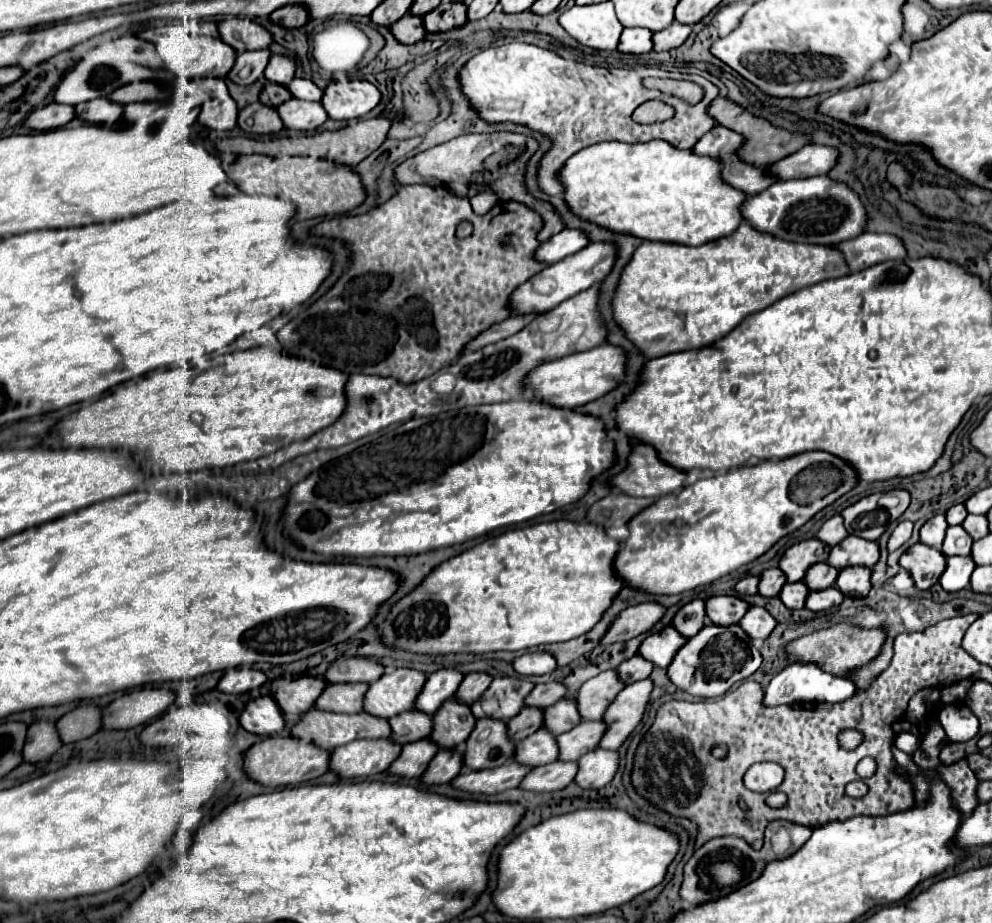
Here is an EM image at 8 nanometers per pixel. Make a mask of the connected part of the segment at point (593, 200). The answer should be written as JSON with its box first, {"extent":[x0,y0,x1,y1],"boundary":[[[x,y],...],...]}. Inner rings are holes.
{"extent":[560,140,750,246],"boundary":[[[650,140],[642,144],[602,142],[594,144],[570,160],[560,172],[566,186],[566,202],[584,220],[596,222],[608,230],[620,234],[632,234],[644,240],[678,242],[686,246],[706,244],[724,238],[744,222],[742,204],[750,198],[742,190],[734,190],[722,176],[722,162],[712,156],[698,156],[694,150],[680,150],[662,140]]]}

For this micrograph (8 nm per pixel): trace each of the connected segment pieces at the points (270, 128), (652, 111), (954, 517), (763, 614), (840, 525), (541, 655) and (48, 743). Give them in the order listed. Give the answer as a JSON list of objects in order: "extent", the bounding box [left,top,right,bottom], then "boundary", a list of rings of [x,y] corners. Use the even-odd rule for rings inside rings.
[{"extent":[238,102,282,134],"boundary":[[[254,102],[244,106],[238,112],[238,126],[248,134],[272,134],[282,130],[282,120],[278,118],[278,112],[262,102]],[[244,118],[252,120],[252,124],[244,124]]]},{"extent":[632,100,672,124],"boundary":[[[646,100],[644,104],[640,104],[632,118],[640,124],[652,124],[652,122],[662,122],[662,120],[668,120],[672,116],[672,106],[668,106],[666,102],[662,100]]]},{"extent":[946,504,968,526],"boundary":[[[956,504],[956,506],[952,506],[952,508],[946,512],[946,520],[948,520],[950,526],[962,524],[966,516],[968,516],[968,512],[966,512],[966,506],[964,506],[964,504]]]},{"extent":[740,606,778,640],"boundary":[[[752,606],[752,608],[746,612],[746,616],[742,618],[740,626],[748,632],[750,638],[754,638],[754,640],[766,640],[766,638],[772,634],[772,630],[778,626],[778,622],[776,622],[774,616],[772,616],[770,612],[766,612],[764,608]]]},{"extent":[818,514,848,546],"boundary":[[[840,514],[832,516],[832,518],[820,528],[818,538],[820,538],[822,542],[826,542],[828,546],[836,546],[836,544],[840,544],[844,538],[848,538],[848,530],[846,530],[846,526],[844,526],[844,518],[842,518]]]},{"extent":[514,650,556,676],"boundary":[[[548,650],[528,652],[528,654],[514,660],[514,668],[518,674],[540,676],[540,674],[548,674],[556,668],[556,658]]]},{"extent":[24,720,62,762],"boundary":[[[36,720],[28,726],[24,762],[40,762],[52,756],[62,746],[58,730],[52,720]]]}]

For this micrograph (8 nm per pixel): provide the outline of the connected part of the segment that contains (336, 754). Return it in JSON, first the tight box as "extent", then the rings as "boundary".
{"extent":[330,738,404,778],"boundary":[[[394,738],[354,740],[332,752],[330,770],[338,772],[342,778],[376,776],[390,768],[390,764],[402,754],[402,748],[404,746]]]}

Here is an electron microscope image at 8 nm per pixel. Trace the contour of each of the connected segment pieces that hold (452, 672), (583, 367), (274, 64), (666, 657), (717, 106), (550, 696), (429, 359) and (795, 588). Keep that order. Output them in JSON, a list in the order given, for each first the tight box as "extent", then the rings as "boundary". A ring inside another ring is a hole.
[{"extent":[416,668,462,714],"boundary":[[[442,668],[442,670],[436,670],[434,674],[428,676],[424,688],[422,688],[422,694],[418,696],[418,702],[416,702],[416,708],[420,710],[426,710],[428,714],[436,712],[438,706],[442,706],[442,702],[446,698],[452,698],[454,692],[458,690],[460,682],[462,682],[462,672],[456,670],[456,668]]]},{"extent":[530,344,626,408],"boundary":[[[602,344],[586,352],[578,352],[566,358],[558,358],[554,362],[546,362],[546,366],[538,366],[538,370],[530,376],[530,390],[534,390],[542,400],[550,404],[562,408],[578,408],[618,388],[624,380],[624,370],[626,370],[624,348]]]},{"extent":[264,54,296,86],"boundary":[[[272,54],[270,62],[268,62],[266,70],[264,70],[264,76],[270,82],[288,86],[292,82],[292,78],[294,78],[294,72],[296,72],[296,60],[294,60],[294,56]]]},{"extent":[638,626,686,668],"boundary":[[[666,626],[662,632],[648,636],[640,644],[638,654],[642,654],[648,662],[660,668],[668,668],[668,664],[684,644],[686,644],[686,638],[678,630],[674,630],[674,626]]]},{"extent":[708,96,812,166],"boundary":[[[718,96],[710,106],[708,106],[708,114],[712,114],[718,124],[730,128],[730,130],[736,130],[740,132],[744,138],[746,138],[746,144],[744,148],[740,148],[740,158],[744,162],[750,162],[754,166],[764,166],[764,164],[772,164],[772,162],[778,162],[780,158],[786,158],[790,154],[794,154],[796,150],[800,150],[802,146],[810,144],[812,138],[810,134],[802,134],[802,132],[788,132],[786,128],[778,128],[774,126],[772,122],[764,120],[764,118],[758,118],[754,114],[750,114],[748,110],[744,110],[742,106],[738,106],[736,102],[728,100],[728,98],[722,98]]]},{"extent":[526,682,568,708],"boundary":[[[548,682],[548,684],[538,684],[530,696],[526,698],[526,706],[540,706],[540,708],[548,708],[550,704],[556,704],[558,700],[562,700],[568,694],[568,686],[564,686],[562,682]]]},{"extent":[278,184,546,382],"boundary":[[[414,184],[414,186],[402,186],[400,192],[390,198],[388,202],[380,204],[378,208],[366,212],[366,214],[358,214],[358,216],[336,216],[336,218],[330,218],[330,220],[324,220],[320,224],[314,226],[314,234],[318,236],[328,236],[328,238],[342,238],[344,242],[348,242],[348,246],[352,248],[354,256],[352,256],[352,266],[348,268],[348,272],[334,284],[334,288],[330,288],[318,302],[314,302],[312,306],[304,308],[294,320],[290,320],[284,330],[278,332],[278,340],[280,344],[294,356],[300,356],[300,358],[310,358],[314,362],[320,362],[324,366],[332,366],[332,368],[338,368],[346,374],[376,374],[376,376],[394,376],[398,378],[400,382],[412,382],[412,380],[418,380],[418,378],[424,378],[424,376],[432,376],[436,372],[440,372],[442,368],[450,366],[450,362],[454,362],[464,350],[466,346],[478,336],[482,334],[484,330],[488,330],[492,324],[498,324],[502,322],[504,318],[508,318],[512,312],[510,312],[510,296],[512,292],[528,282],[532,276],[536,276],[538,272],[542,272],[546,268],[546,262],[538,262],[534,258],[534,252],[538,250],[536,246],[540,246],[538,242],[538,232],[542,230],[544,226],[544,220],[540,218],[540,214],[532,208],[528,208],[526,204],[522,202],[500,202],[498,206],[494,206],[488,214],[484,216],[478,216],[472,212],[472,206],[470,206],[470,200],[466,198],[458,198],[454,196],[450,190],[446,190],[444,186],[428,186],[428,184]],[[460,220],[470,220],[474,224],[474,232],[464,238],[464,240],[458,240],[454,236],[454,230],[456,230],[456,224]],[[330,302],[338,302],[338,306],[346,306],[346,308],[328,308]]]},{"extent":[780,582,810,610],"boundary":[[[794,582],[794,584],[786,584],[786,586],[782,588],[780,600],[782,600],[788,608],[796,610],[796,608],[804,608],[808,594],[810,594],[810,590],[808,590],[808,586],[806,586],[804,582]]]}]

